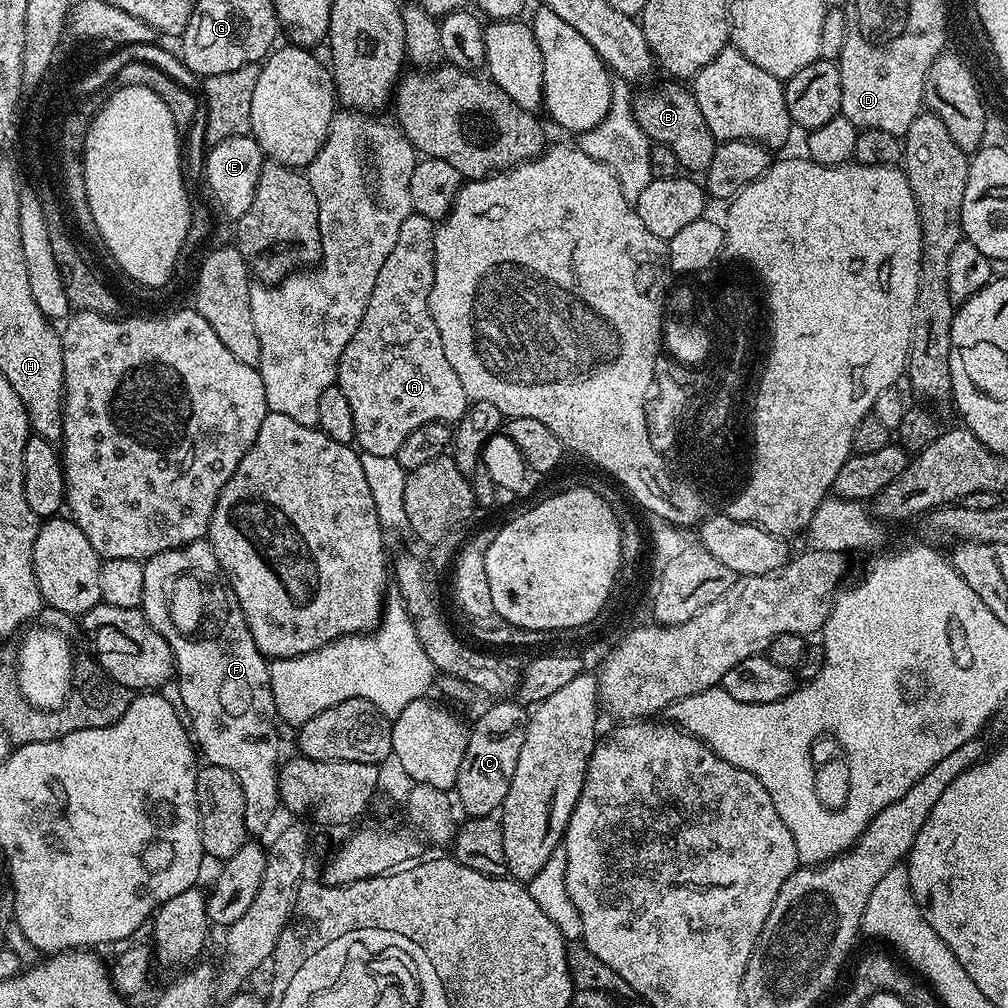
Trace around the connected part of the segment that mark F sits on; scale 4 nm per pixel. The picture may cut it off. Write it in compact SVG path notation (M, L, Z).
M207 539L195 540L193 544L184 544L180 548L171 548L165 552L154 554L149 560L143 561L143 566L146 579L144 589L142 589L142 611L145 618L154 626L154 630L158 630L158 634L162 634L162 638L166 638L166 642L176 659L175 679L182 690L180 708L186 714L190 714L190 718L192 719L190 732L194 737L195 747L199 749L203 759L207 763L214 766L222 766L222 770L230 770L230 774L234 774L234 778L238 778L238 782L242 786L242 798L246 798L246 826L248 827L248 831L252 834L264 832L268 828L268 823L272 820L272 811L275 808L279 809L281 807L280 787L278 786L277 775L282 755L280 756L280 736L276 733L278 717L276 715L276 707L274 706L274 694L270 686L269 661L258 650L258 646L254 646L254 638L250 634L250 626L246 626L246 618L242 614L242 606L234 594L232 583L224 575L218 558L214 558L214 550Z

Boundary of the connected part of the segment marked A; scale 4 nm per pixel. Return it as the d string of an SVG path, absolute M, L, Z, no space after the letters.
M413 212L406 222L402 222L398 229L398 242L394 242L390 258L386 258L386 262L382 262L382 270L378 270L378 282L374 282L366 314L362 314L362 322L358 322L354 338L350 338L346 350L342 350L336 383L350 401L350 411L354 413L354 444L360 452L395 456L398 446L402 446L414 430L427 424L455 425L468 409L468 395L466 390L462 390L462 382L458 382L458 374L454 374L450 362L446 362L446 350L442 350L442 338L438 334L438 326L434 326L428 305L428 295L434 282L435 237L433 220L422 214Z

